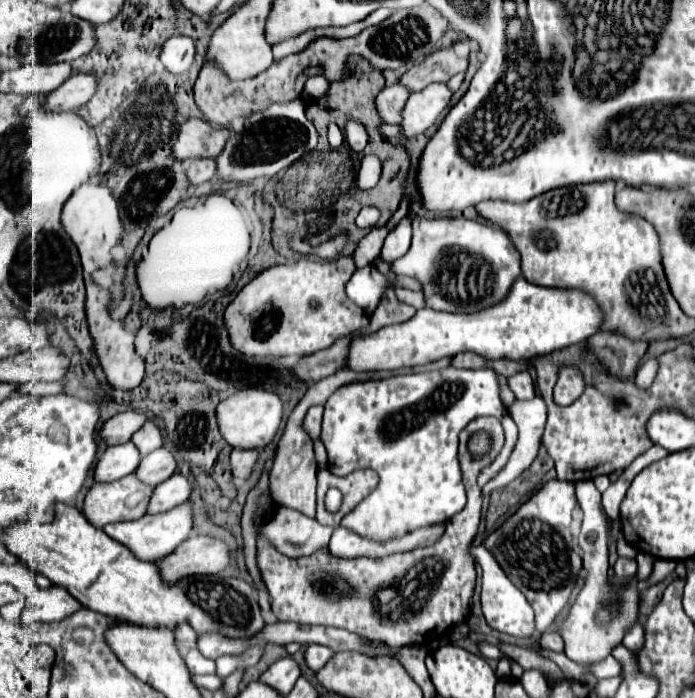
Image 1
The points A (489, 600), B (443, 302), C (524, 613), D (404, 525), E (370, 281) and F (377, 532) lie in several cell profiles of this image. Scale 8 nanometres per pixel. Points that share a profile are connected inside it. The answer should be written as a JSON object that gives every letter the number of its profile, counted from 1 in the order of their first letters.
{"A":1,"B":2,"C":1,"D":3,"E":4,"F":3}

